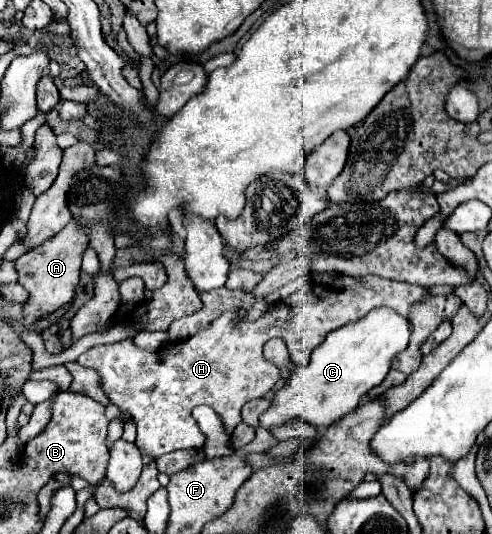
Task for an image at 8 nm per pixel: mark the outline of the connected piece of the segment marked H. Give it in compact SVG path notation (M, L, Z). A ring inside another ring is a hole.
M365 277L363 285L341 289L341 291L317 285L317 287L291 294L285 300L279 301L277 305L273 305L271 311L267 315L263 315L259 321L241 323L241 327L231 325L235 319L233 313L223 313L207 329L195 333L187 341L165 347L159 353L141 351L133 343L133 339L123 339L119 343L97 345L97 347L87 349L77 359L77 363L83 367L93 367L101 375L101 387L107 393L107 397L113 401L113 405L117 405L119 409L123 409L137 421L137 439L135 439L137 447L141 449L141 453L157 459L165 453L173 453L179 449L201 449L203 447L205 435L201 433L199 425L191 417L191 411L195 405L209 403L217 411L217 415L225 421L225 427L231 433L235 429L235 425L241 423L241 407L249 399L261 397L269 389L273 389L273 385L277 383L277 367L263 359L263 345L269 339L273 339L273 337L285 339L292 362L294 361L297 365L307 365L313 349L323 343L323 339L329 331L339 329L351 321L357 321L361 315L367 315L371 309L383 307L383 305L387 305L395 311L401 311L401 315L407 315L409 307L425 297L427 297L425 287L377 279L377 277Z

